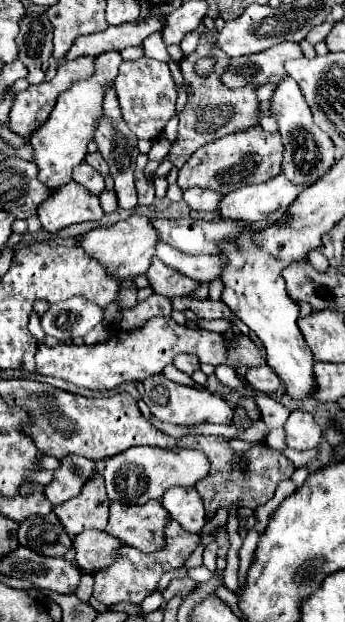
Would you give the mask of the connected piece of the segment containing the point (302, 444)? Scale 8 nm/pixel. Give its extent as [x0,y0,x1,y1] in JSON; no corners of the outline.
[285,410,323,450]

